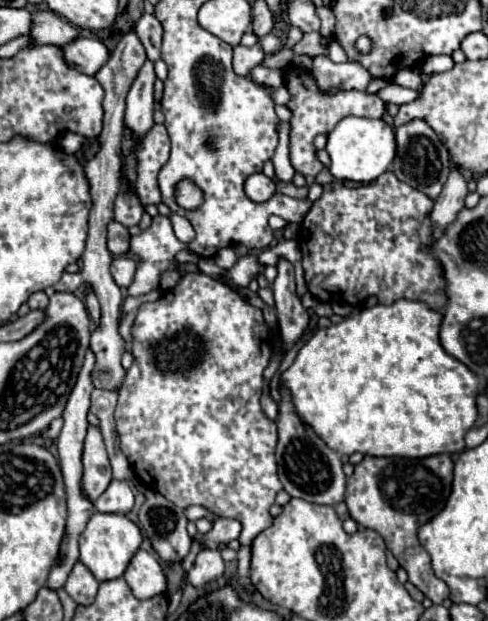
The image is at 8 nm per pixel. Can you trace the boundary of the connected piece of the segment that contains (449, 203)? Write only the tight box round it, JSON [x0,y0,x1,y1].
[431,161,469,239]

